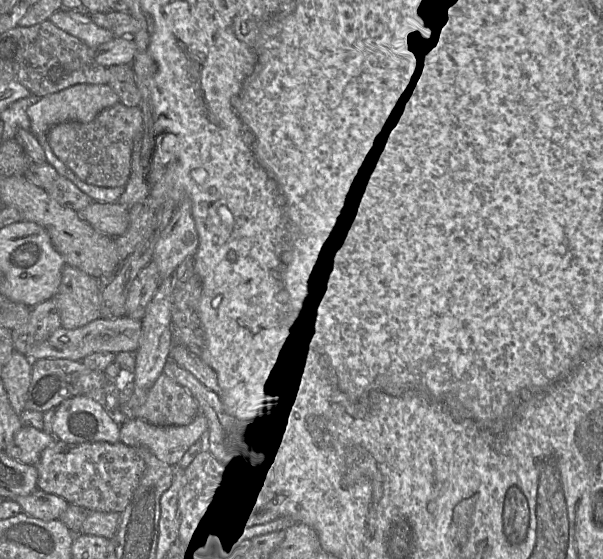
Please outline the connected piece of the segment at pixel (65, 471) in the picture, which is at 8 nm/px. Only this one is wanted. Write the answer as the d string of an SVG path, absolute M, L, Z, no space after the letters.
M55 440L42 452L36 468L38 489L91 511L122 513L140 483L145 463L135 447L122 441L67 443Z

